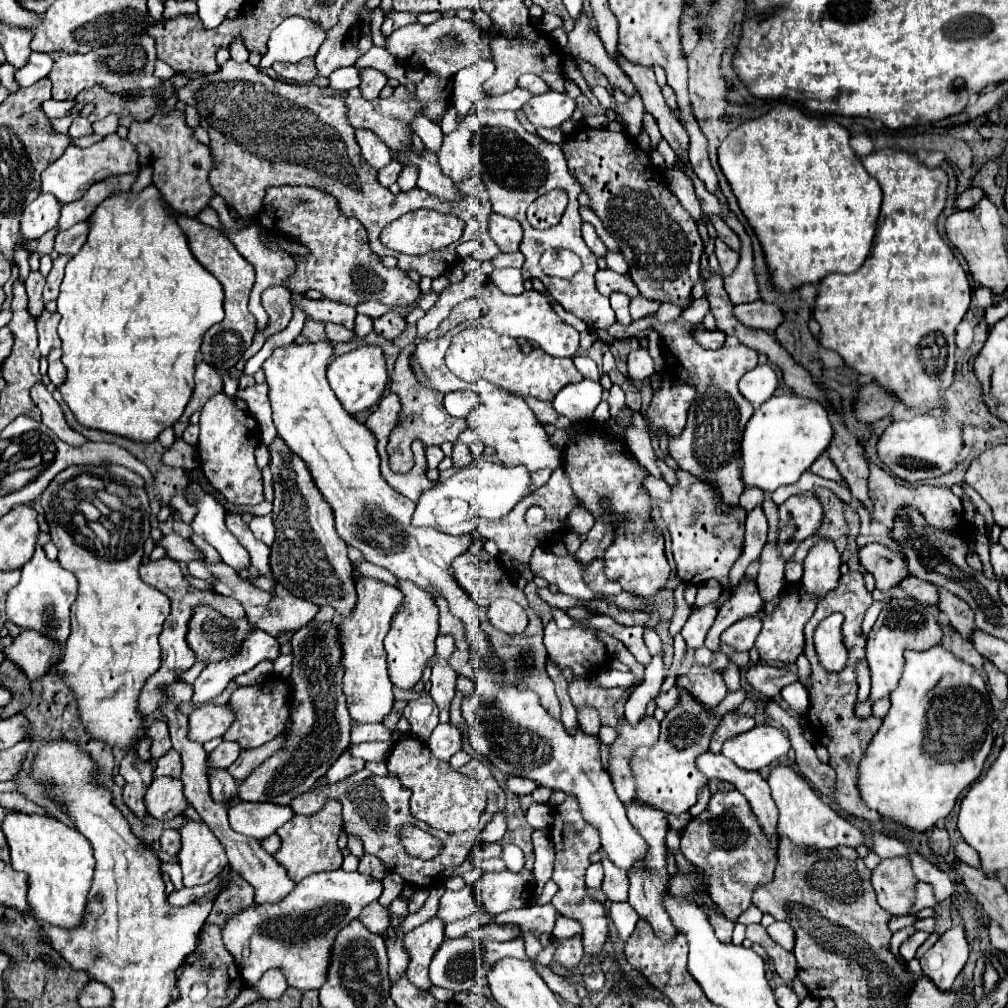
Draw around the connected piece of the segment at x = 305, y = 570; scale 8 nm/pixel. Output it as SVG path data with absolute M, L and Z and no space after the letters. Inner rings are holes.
M280 437L270 445L270 471L276 493L272 513L276 539L270 547L270 567L274 577L292 595L312 601L314 605L332 605L340 617L348 617L352 605L356 605L352 563L348 559L346 543L334 529L330 505L316 489L304 461L296 457Z

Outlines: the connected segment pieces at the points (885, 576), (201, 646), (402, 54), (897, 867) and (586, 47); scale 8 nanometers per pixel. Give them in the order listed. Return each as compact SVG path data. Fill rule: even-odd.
M870 543L862 547L858 557L860 557L860 565L874 575L876 587L880 591L900 585L900 581L910 575L904 557L880 543Z
M198 605L188 625L188 645L198 659L218 661L236 655L250 625L248 619L230 621L210 607Z
M442 17L432 25L414 23L414 25L400 27L386 39L386 43L388 43L388 53L392 53L396 61L418 63L428 73L436 73L442 77L454 77L460 69L470 67L480 59L492 59L490 47L480 41L476 27L470 21L462 21L458 17ZM444 35L452 35L456 45L442 45L440 41Z
M906 857L882 859L872 871L872 887L878 903L890 915L908 915L916 899L918 877Z
M580 15L576 27L568 33L566 53L572 57L578 57L578 59L584 59L584 61L592 63L594 67L598 67L608 77L610 85L620 87L626 95L634 93L632 81L628 81L624 71L618 67L618 63L608 57L600 37L590 29L586 15Z

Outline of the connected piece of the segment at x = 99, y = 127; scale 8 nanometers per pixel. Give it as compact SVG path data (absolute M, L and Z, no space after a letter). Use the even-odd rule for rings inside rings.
M108 115L106 119L100 119L96 121L92 127L94 127L94 133L98 135L108 135L108 133L116 133L116 127L118 127L118 121L120 121L120 115Z

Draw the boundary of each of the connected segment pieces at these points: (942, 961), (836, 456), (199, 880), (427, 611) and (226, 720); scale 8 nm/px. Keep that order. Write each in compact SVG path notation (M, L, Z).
M954 925L948 929L920 959L922 971L940 989L950 989L958 973L968 961L968 941L964 925Z
M830 411L830 421L832 421L834 437L832 437L832 443L828 445L826 453L828 453L828 457L832 457L840 475L848 483L850 493L860 503L864 503L868 507L870 505L870 499L868 499L868 465L862 457L862 447L858 445L858 439L852 433L848 433L842 419L832 411Z
M188 819L180 829L182 849L178 861L184 873L184 887L196 887L214 879L226 865L224 845L216 841L216 835L204 821Z
M398 579L398 589L404 593L404 601L396 611L396 617L392 617L390 631L384 639L384 649L388 655L390 681L400 689L410 689L420 681L426 659L436 651L434 639L438 635L438 607L432 601L432 595L418 585L412 585L412 581Z
M204 703L196 707L190 715L190 739L206 743L214 737L222 737L234 719L236 711L228 703L222 705Z

